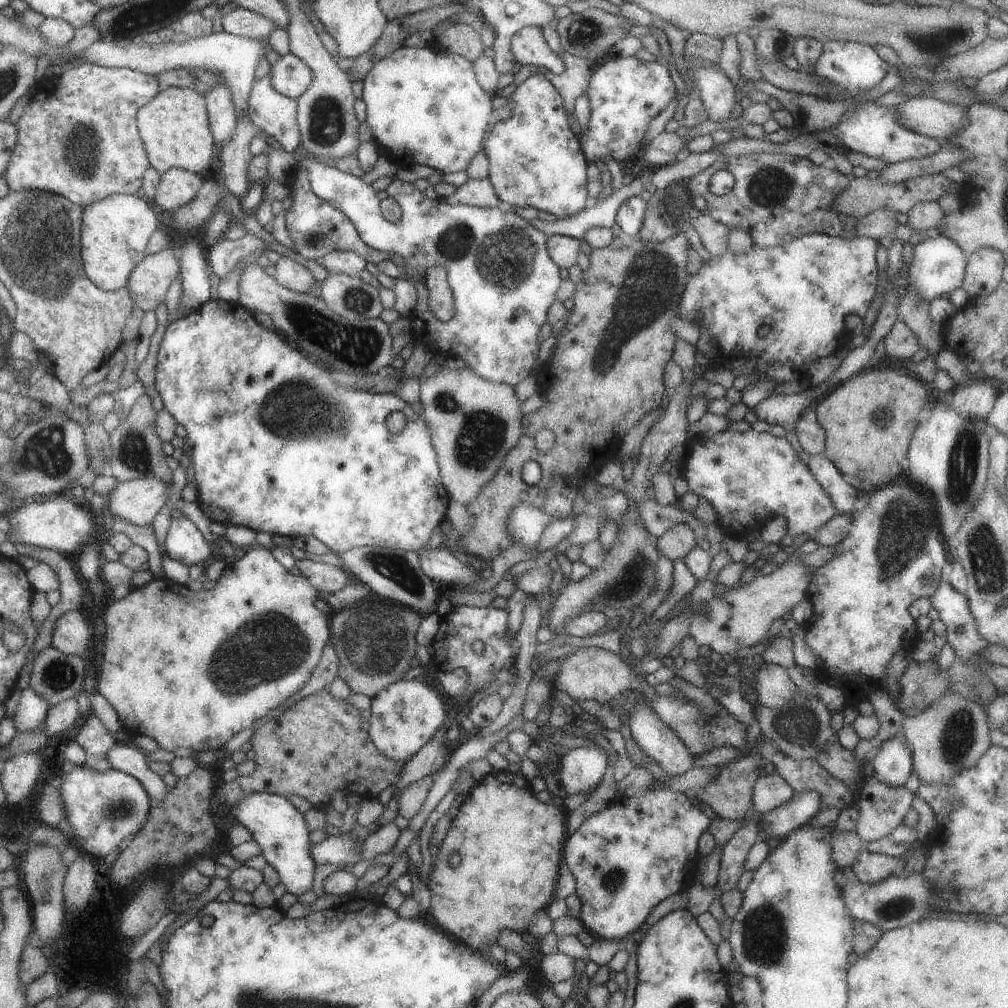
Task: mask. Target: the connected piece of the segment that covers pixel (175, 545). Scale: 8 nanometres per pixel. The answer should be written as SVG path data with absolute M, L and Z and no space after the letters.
M172 517L164 540L164 553L185 566L199 566L211 554L208 543L189 517Z

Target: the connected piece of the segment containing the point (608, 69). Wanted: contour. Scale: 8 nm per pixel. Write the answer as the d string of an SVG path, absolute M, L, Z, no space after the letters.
M613 55L597 62L590 82L586 87L588 102L590 102L589 120L586 130L579 134L582 152L588 163L595 164L598 160L611 158L615 162L636 160L638 152L642 152L643 139L650 122L659 116L661 111L676 97L676 85L670 74L670 68L659 61L642 61L633 55L627 58Z

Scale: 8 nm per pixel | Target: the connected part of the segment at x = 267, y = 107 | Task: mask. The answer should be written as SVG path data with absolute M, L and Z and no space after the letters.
M272 76L256 80L248 97L248 116L275 145L293 153L301 145L297 123L297 100L278 94L272 88Z

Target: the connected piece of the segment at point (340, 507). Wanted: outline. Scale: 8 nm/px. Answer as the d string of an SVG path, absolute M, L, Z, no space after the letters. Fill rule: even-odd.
M213 297L188 316L172 321L166 328L160 343L155 368L156 394L160 394L166 409L187 430L187 442L191 448L191 463L194 468L194 480L198 486L197 503L200 510L216 522L234 526L246 526L256 533L266 532L283 537L313 536L323 542L332 552L340 554L358 546L378 546L392 550L417 552L427 544L430 536L446 523L449 496L440 480L437 454L432 446L432 436L426 422L410 404L391 393L362 392L358 388L340 388L330 370L318 364L316 360L306 358L300 350L291 347L274 330L262 326L256 321L254 312L238 301L226 302ZM403 411L406 427L402 432L390 432L386 420L392 412Z

